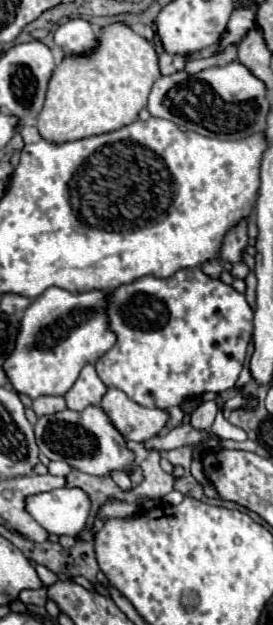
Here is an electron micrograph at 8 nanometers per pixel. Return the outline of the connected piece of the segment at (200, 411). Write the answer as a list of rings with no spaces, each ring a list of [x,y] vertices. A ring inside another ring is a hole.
[[[204,401],[190,417],[190,425],[194,429],[200,429],[200,431],[208,431],[214,423],[214,417],[216,417],[216,403],[214,401]]]

